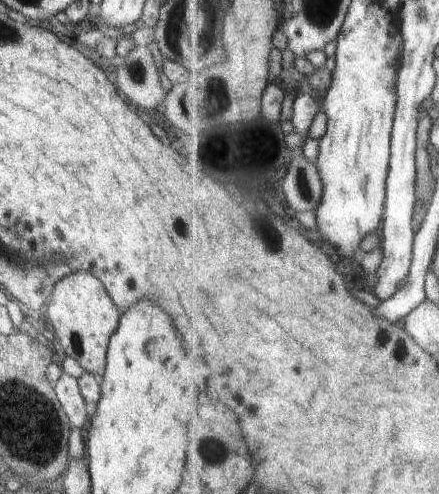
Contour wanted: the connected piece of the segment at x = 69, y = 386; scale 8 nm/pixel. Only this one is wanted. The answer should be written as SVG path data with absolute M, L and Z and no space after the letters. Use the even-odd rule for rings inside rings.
M63 371L53 388L71 427L80 430L86 423L87 413L86 403L81 396L77 379Z

